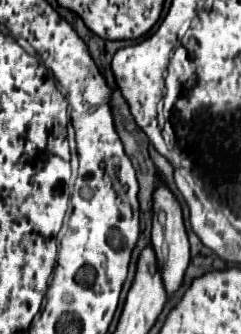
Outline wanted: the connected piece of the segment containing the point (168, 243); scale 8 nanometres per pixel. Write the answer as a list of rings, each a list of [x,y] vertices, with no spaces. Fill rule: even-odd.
[[[160,186],[154,192],[152,248],[154,248],[156,258],[158,258],[158,266],[160,266],[160,274],[162,274],[162,280],[164,280],[166,294],[174,296],[178,292],[178,288],[182,286],[186,268],[190,264],[190,244],[188,244],[188,236],[186,236],[186,228],[184,228],[184,220],[182,220],[182,208],[176,202],[174,194],[166,186]]]

